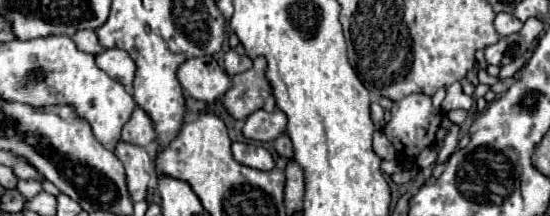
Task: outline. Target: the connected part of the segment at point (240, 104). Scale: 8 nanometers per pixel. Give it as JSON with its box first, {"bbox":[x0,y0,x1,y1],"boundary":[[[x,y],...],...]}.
{"bbox":[223,56,275,120],"boundary":[[[263,56],[253,60],[253,68],[233,76],[233,88],[223,96],[227,112],[235,120],[243,120],[255,110],[275,110],[275,96],[265,78],[267,60]]]}

